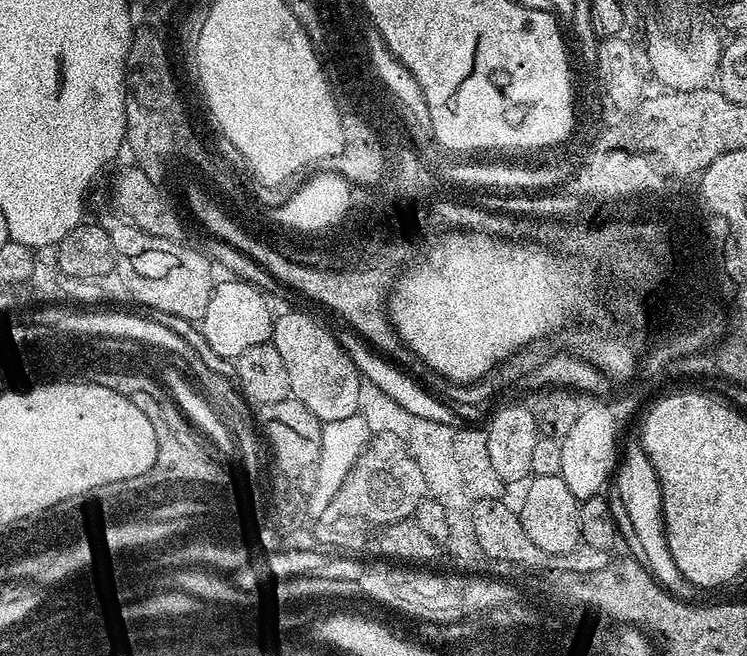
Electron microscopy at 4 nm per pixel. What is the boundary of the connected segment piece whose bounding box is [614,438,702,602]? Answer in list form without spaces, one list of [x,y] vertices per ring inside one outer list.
[[[632,438],[632,441],[625,448],[623,445],[622,451],[619,453],[614,473],[614,492],[626,506],[627,517],[631,519],[630,532],[631,535],[634,535],[642,552],[640,556],[647,573],[655,580],[655,583],[661,585],[671,595],[685,600],[685,602],[697,601],[701,597],[701,589],[685,578],[682,572],[678,570],[673,555],[670,554],[668,539],[665,534],[662,490],[658,482],[658,474],[654,470],[654,462],[650,462],[644,445],[640,443],[639,439]]]

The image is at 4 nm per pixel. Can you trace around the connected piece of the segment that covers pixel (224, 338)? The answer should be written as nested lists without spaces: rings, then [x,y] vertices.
[[[227,278],[215,285],[210,294],[210,303],[206,305],[206,314],[198,321],[206,342],[222,358],[233,362],[238,354],[250,350],[250,346],[267,344],[272,339],[272,321],[274,311],[268,305],[269,298],[263,291],[247,281],[237,278]]]

